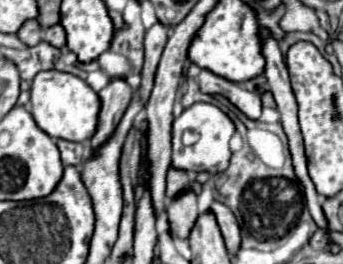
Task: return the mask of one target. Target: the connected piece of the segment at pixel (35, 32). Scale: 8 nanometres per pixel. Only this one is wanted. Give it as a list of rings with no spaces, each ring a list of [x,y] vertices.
[[[33,18],[33,20],[27,20],[21,28],[19,28],[19,32],[17,32],[17,36],[19,36],[19,40],[21,42],[25,42],[27,46],[35,46],[35,44],[39,44],[41,42],[41,28],[39,28],[39,22]]]

